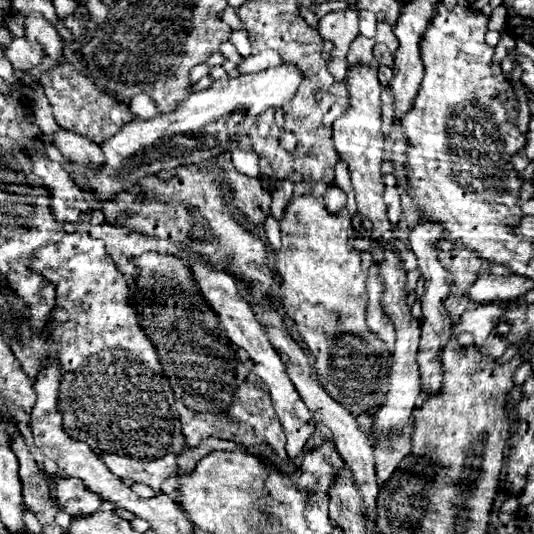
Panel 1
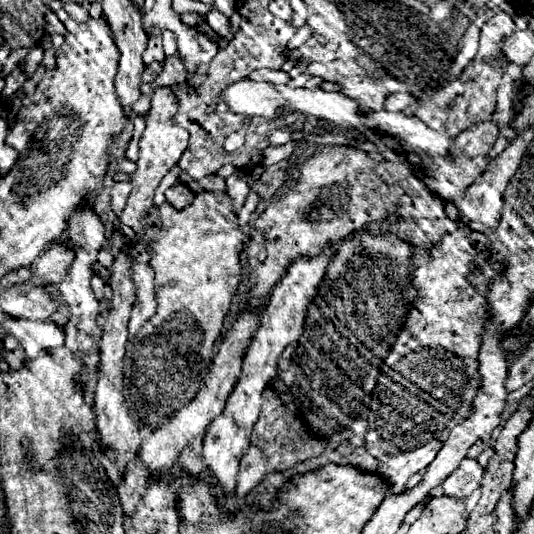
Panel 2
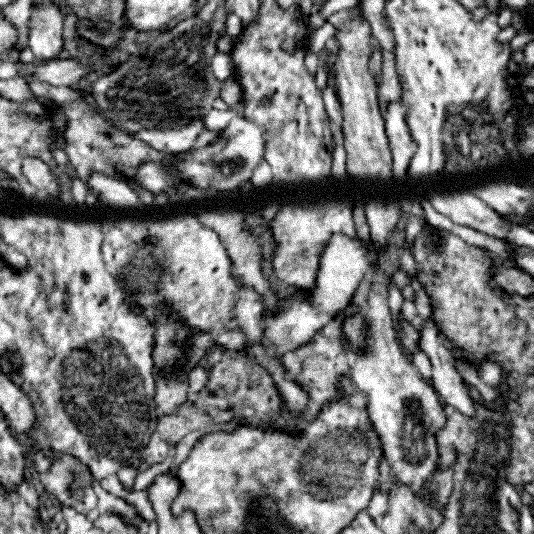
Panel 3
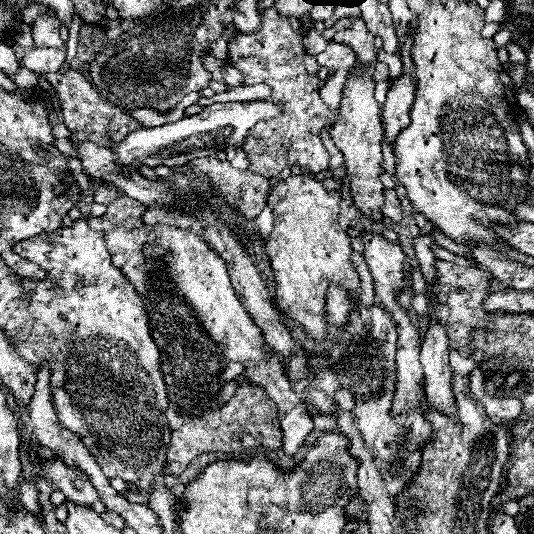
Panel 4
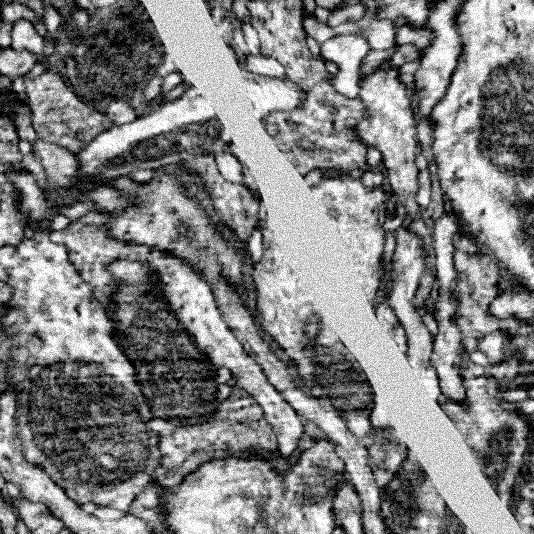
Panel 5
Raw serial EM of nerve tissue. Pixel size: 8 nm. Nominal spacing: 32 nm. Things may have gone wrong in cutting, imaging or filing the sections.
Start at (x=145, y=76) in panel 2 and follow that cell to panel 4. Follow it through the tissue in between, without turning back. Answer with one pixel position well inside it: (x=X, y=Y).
(x=381, y=73)

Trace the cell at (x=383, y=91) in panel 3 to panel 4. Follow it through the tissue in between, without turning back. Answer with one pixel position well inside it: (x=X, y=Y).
(x=395, y=64)

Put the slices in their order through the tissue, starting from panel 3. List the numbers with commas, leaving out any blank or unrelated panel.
3, 4, 5, 1, 2

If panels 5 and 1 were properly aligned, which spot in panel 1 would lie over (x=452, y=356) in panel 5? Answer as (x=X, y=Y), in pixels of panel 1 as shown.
(x=437, y=342)

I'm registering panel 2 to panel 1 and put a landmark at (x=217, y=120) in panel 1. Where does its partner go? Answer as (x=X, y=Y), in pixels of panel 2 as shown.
(x=316, y=116)

